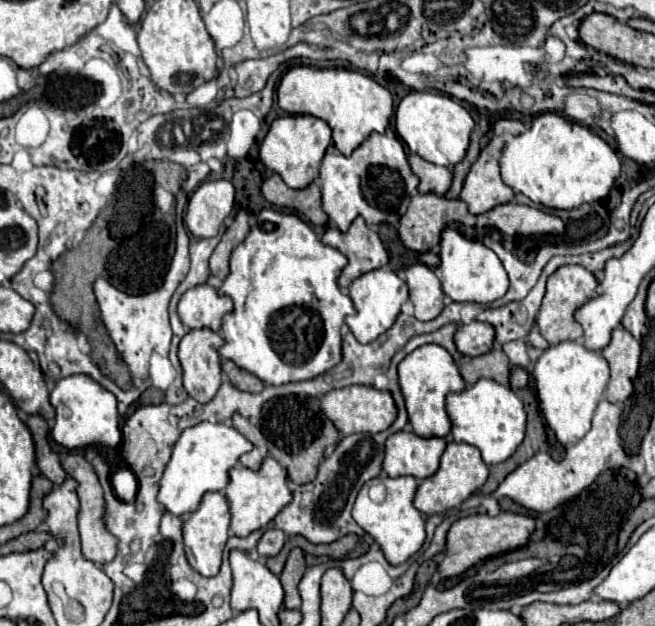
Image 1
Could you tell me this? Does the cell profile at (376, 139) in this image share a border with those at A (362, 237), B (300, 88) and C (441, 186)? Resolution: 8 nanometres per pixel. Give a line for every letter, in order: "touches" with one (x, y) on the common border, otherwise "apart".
A: touches (351, 222)
B: touches (359, 144)
C: touches (412, 173)

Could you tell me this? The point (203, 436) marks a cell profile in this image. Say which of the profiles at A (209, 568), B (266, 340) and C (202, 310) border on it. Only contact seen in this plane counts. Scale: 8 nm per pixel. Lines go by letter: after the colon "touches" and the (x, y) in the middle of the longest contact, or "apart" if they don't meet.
A: touches (202, 499)
B: apart
C: apart

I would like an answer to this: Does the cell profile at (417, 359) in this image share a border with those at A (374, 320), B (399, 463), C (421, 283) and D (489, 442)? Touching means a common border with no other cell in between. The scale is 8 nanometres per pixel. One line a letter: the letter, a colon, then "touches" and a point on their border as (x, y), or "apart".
A: apart
B: touches (426, 436)
C: apart
D: touches (446, 408)

